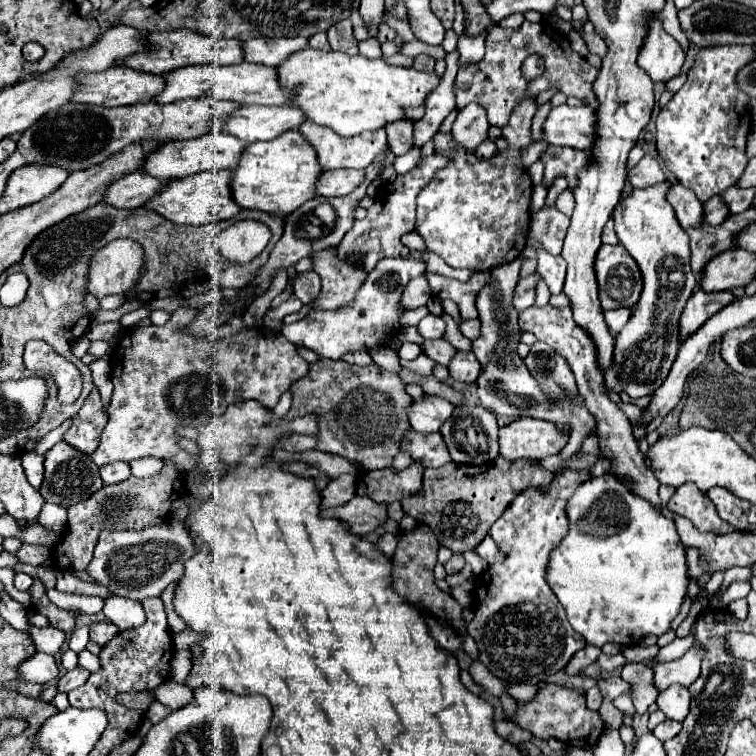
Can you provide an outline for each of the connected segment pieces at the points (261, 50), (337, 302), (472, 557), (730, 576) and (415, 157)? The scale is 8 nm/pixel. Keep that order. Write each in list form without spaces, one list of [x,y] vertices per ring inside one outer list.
[[[258,37],[258,39],[248,39],[242,43],[244,61],[268,65],[268,67],[280,65],[280,61],[288,59],[288,55],[292,55],[304,47],[308,47],[308,39],[304,39],[304,37],[294,37],[294,39]]]
[[[328,247],[322,253],[312,255],[314,271],[322,279],[322,293],[316,299],[314,309],[340,309],[356,297],[356,289],[366,281],[362,265],[348,263],[336,255],[336,247]]]
[[[466,551],[463,555],[466,562],[471,565],[472,570],[476,575],[482,574],[486,567],[488,567],[488,564],[482,558],[478,557],[474,551]]]
[[[732,567],[724,573],[724,583],[722,589],[726,589],[732,581],[748,581],[752,577],[752,571],[749,567]]]
[[[415,147],[407,154],[397,157],[394,161],[394,168],[398,174],[406,174],[417,164],[421,154],[421,148]]]

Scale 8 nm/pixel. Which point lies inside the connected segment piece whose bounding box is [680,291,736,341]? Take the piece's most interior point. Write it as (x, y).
(702, 306)

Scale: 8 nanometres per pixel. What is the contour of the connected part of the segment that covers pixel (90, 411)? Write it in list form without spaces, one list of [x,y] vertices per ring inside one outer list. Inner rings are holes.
[[[92,389],[88,395],[84,407],[78,415],[74,415],[74,425],[64,435],[64,441],[68,441],[72,447],[80,449],[86,455],[92,455],[100,443],[100,433],[106,427],[108,415],[102,407],[98,389]]]

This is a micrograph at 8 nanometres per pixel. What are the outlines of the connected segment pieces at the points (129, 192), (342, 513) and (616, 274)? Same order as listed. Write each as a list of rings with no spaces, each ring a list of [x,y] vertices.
[[[128,173],[106,189],[104,203],[116,209],[136,209],[144,205],[144,201],[152,199],[162,189],[162,185],[166,185],[166,181],[144,173]]]
[[[356,495],[346,505],[322,511],[322,517],[340,519],[342,523],[348,523],[348,531],[364,535],[386,521],[386,505],[378,505],[368,497]]]
[[[602,245],[596,253],[596,281],[600,307],[632,307],[642,293],[642,275],[628,251],[618,245]]]

